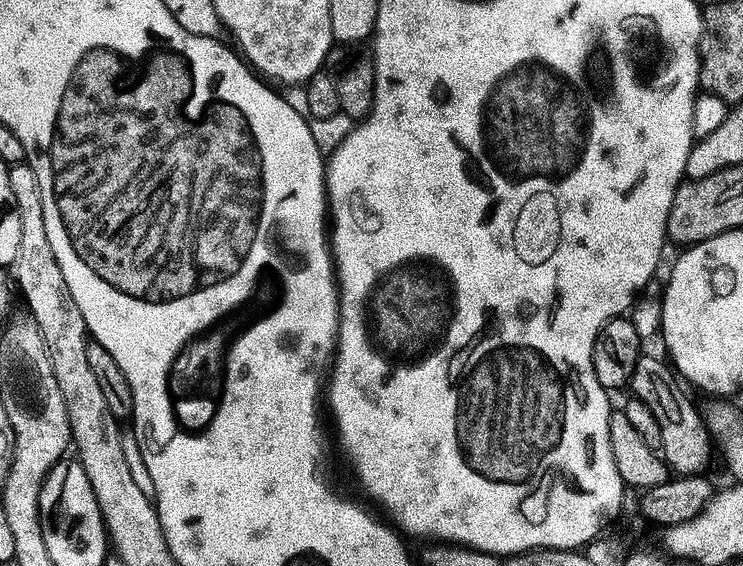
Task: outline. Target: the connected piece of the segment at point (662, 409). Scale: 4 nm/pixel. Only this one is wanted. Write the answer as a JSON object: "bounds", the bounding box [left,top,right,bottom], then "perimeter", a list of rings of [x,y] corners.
{"bounds":[630,355,714,477],"perimeter":[[[641,355],[638,370],[634,370],[630,385],[631,395],[650,406],[654,418],[658,418],[658,430],[662,430],[659,447],[669,469],[672,469],[677,477],[704,476],[712,460],[714,437],[708,430],[701,409],[699,412],[692,405],[691,398],[680,389],[681,381],[677,373],[665,361],[664,364],[656,356]]]}

